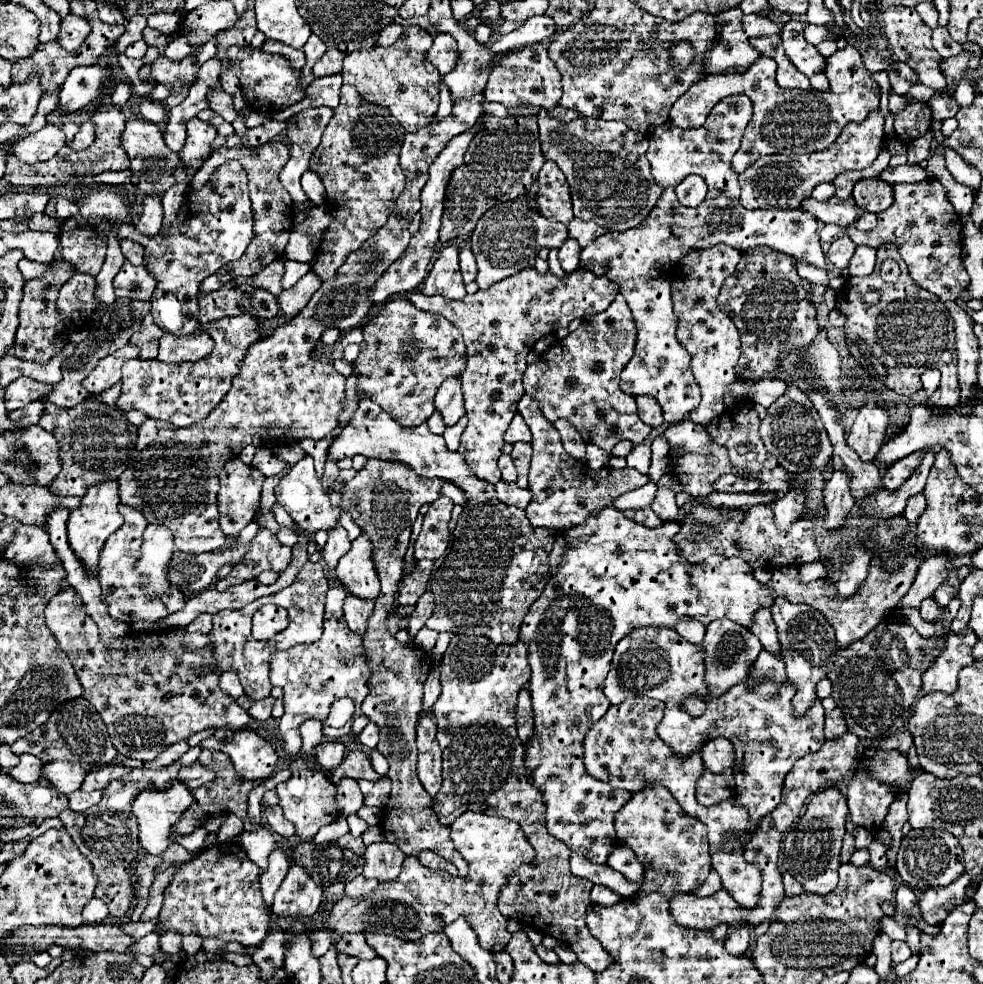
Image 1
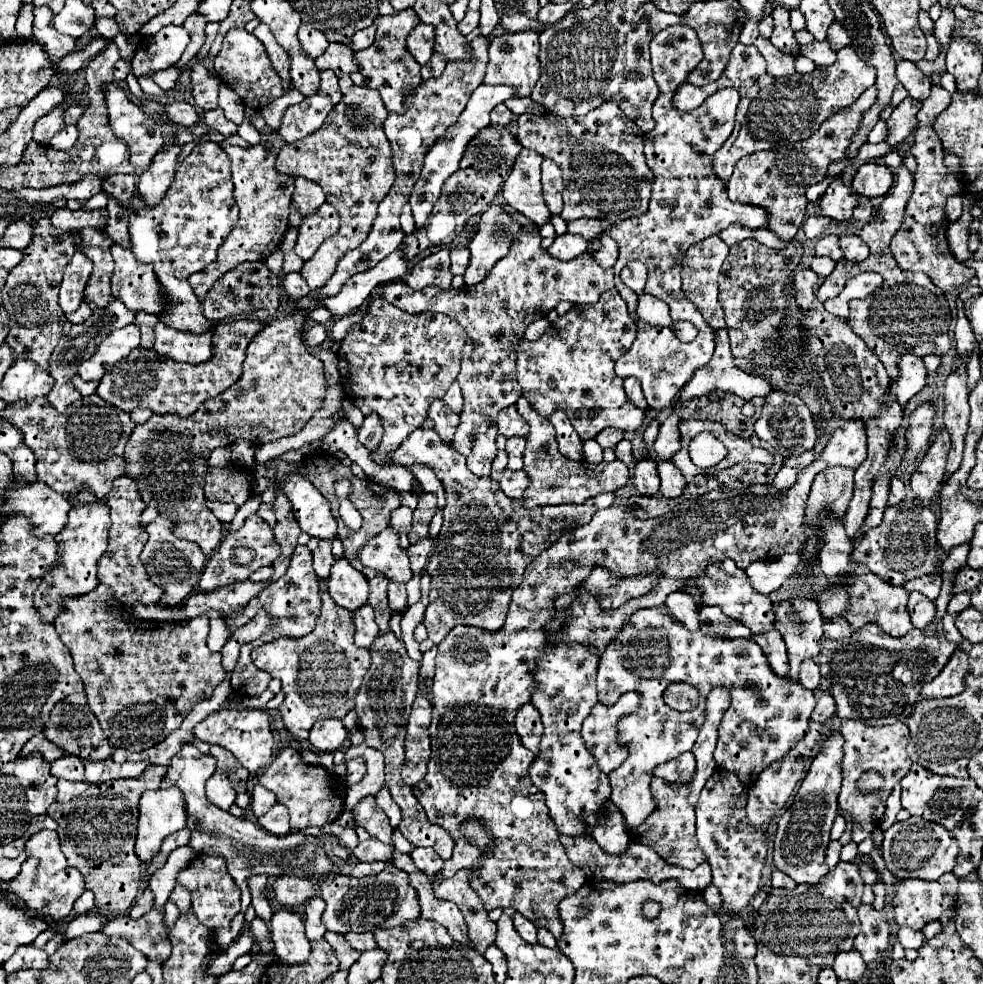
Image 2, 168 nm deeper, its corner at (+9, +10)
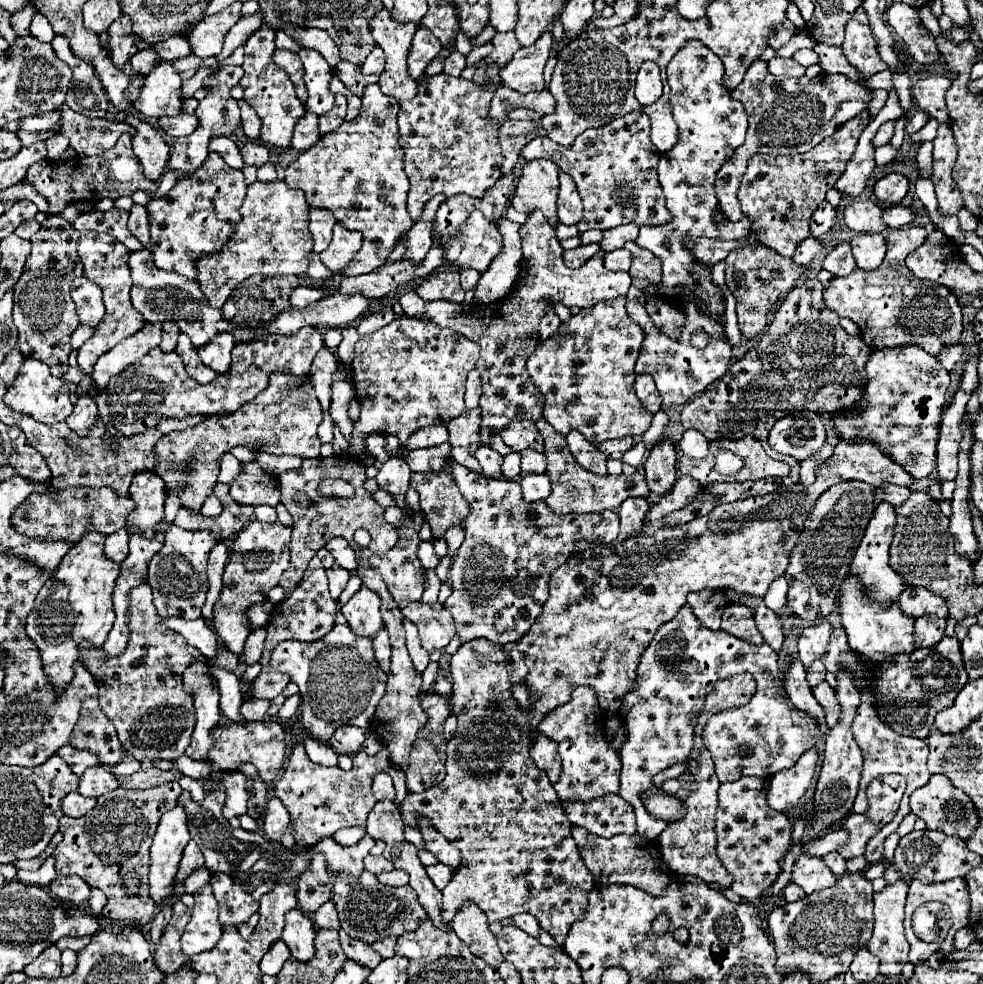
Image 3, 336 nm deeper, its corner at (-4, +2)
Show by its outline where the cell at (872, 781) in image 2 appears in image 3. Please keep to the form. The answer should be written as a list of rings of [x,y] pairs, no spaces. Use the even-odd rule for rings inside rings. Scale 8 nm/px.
[[[881,775],[869,784],[866,794],[869,808],[863,815],[849,815],[841,827],[849,831],[849,841],[839,847],[845,859],[863,855],[865,843],[877,829],[881,829],[895,817],[901,797],[905,791],[905,777],[901,775]]]

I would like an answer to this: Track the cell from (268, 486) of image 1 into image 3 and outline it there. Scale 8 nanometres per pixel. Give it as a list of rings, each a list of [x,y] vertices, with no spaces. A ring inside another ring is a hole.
[[[329,413],[324,414],[323,420],[318,427],[319,438],[333,438],[334,423]]]

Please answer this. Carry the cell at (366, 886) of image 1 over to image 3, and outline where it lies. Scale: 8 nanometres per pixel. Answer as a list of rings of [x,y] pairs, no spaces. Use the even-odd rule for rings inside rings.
[[[397,869],[389,871],[389,873],[381,873],[381,875],[377,875],[377,879],[379,879],[379,883],[389,885],[389,887],[401,887],[401,885],[409,883],[407,873],[405,871],[397,871]]]

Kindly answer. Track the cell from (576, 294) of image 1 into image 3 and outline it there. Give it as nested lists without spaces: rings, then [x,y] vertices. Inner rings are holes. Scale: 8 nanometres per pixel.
[[[533,211],[525,225],[521,225],[521,273],[515,289],[503,299],[489,305],[467,305],[453,301],[423,301],[415,291],[407,291],[401,295],[399,303],[407,317],[417,317],[423,321],[431,321],[439,327],[449,327],[455,333],[461,333],[481,347],[481,357],[475,369],[481,375],[483,395],[479,399],[481,409],[481,443],[475,451],[475,459],[479,461],[485,477],[503,479],[501,463],[503,455],[495,453],[489,447],[489,437],[499,435],[509,423],[521,419],[537,421],[543,413],[543,397],[533,385],[525,361],[533,353],[538,342],[538,327],[541,317],[551,311],[557,303],[565,307],[581,307],[589,309],[601,301],[609,301],[619,295],[627,295],[631,277],[627,271],[579,271],[569,269],[563,263],[563,249],[555,235],[555,229],[545,221],[541,211]]]

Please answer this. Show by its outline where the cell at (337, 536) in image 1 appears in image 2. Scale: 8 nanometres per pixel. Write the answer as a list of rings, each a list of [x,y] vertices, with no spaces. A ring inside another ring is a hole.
[[[320,541],[318,549],[314,551],[314,571],[318,579],[328,579],[330,577],[330,567],[334,565],[332,557],[332,543],[330,541]]]

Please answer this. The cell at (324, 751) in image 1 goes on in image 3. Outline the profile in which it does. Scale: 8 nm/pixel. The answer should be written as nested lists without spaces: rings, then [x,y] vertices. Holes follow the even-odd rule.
[[[341,725],[333,733],[329,747],[335,753],[351,755],[351,753],[357,753],[361,749],[365,739],[367,739],[367,729],[361,729],[361,727],[355,727],[355,725]]]

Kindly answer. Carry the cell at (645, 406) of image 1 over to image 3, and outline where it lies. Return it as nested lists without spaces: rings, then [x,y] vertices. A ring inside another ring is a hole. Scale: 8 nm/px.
[[[637,375],[637,379],[635,379],[635,391],[637,391],[637,397],[641,399],[643,407],[649,413],[657,413],[661,409],[661,399],[659,399],[657,387],[653,385],[653,379],[651,377]]]

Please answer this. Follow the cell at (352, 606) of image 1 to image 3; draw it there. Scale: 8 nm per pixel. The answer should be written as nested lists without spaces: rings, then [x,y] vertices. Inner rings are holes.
[[[383,627],[375,639],[373,639],[373,649],[375,649],[375,659],[379,663],[379,667],[389,673],[389,657],[391,657],[391,645],[389,645],[389,635],[387,629]]]

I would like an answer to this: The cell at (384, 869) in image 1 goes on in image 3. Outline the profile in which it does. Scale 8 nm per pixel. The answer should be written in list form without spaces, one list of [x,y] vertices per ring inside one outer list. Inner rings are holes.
[[[367,855],[367,857],[365,857],[365,869],[367,869],[369,873],[373,873],[373,875],[379,875],[379,873],[383,873],[383,871],[391,871],[391,869],[393,869],[393,863],[387,861],[383,855],[379,855],[379,857]]]

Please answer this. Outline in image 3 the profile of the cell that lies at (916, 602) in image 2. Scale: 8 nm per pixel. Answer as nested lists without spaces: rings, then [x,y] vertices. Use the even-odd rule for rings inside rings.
[[[937,615],[919,617],[915,623],[915,647],[929,647],[937,645],[945,633],[945,619]]]

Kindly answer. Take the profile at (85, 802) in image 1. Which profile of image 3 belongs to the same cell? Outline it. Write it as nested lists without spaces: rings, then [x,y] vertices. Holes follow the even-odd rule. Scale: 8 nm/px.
[[[69,793],[67,797],[65,797],[65,801],[61,803],[63,805],[63,811],[65,811],[65,815],[69,815],[69,817],[81,817],[81,815],[85,815],[93,805],[95,805],[95,801],[97,799],[93,799],[93,797],[83,797],[83,795],[79,795],[79,793]]]

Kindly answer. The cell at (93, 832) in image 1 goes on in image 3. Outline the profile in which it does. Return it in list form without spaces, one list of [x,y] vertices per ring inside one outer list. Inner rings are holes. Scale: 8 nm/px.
[[[177,781],[159,785],[157,789],[115,789],[97,798],[97,805],[85,813],[85,817],[67,817],[59,821],[63,841],[53,851],[55,869],[61,875],[79,875],[91,887],[101,889],[107,895],[103,917],[115,923],[145,925],[155,915],[155,901],[149,895],[149,847],[157,829],[159,817],[177,805],[181,787]],[[137,873],[141,879],[139,893],[129,895],[123,885],[123,875]]]

